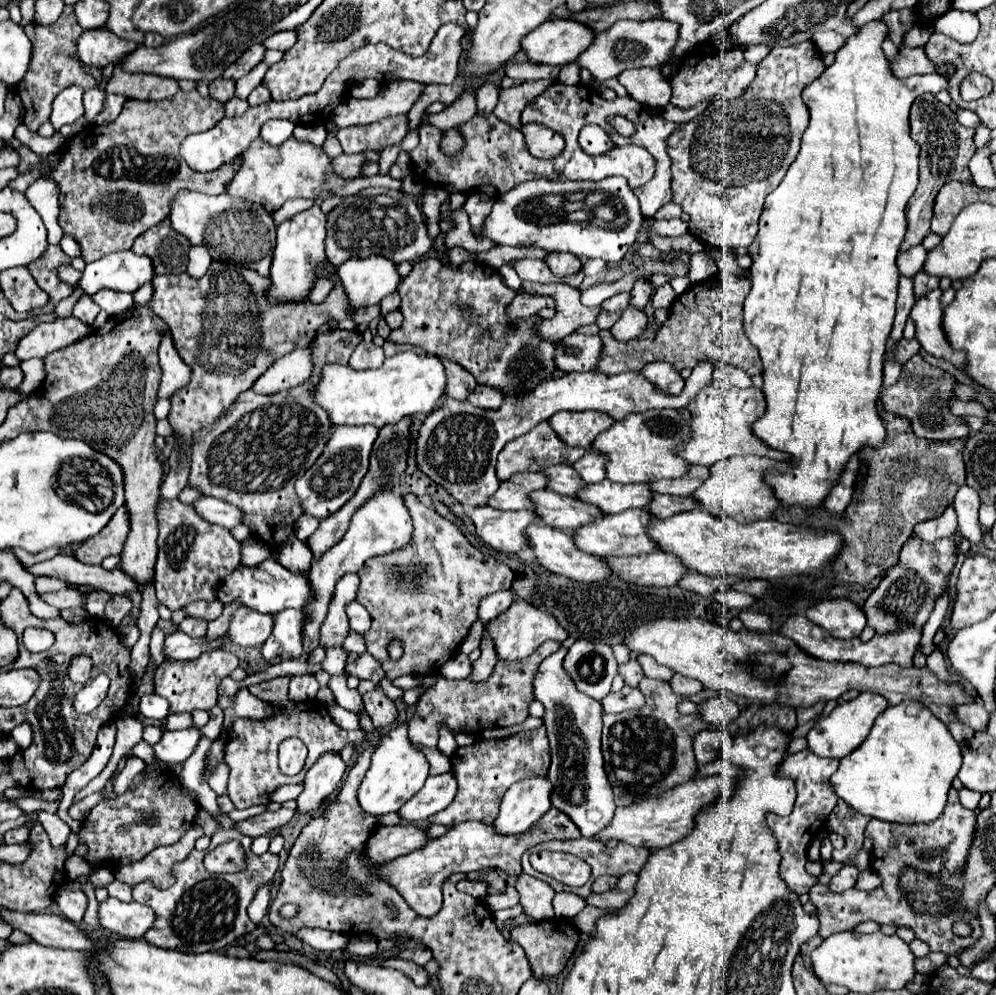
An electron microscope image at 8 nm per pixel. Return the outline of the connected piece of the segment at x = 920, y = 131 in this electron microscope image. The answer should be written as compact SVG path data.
M933 94L917 96L917 100L911 106L909 122L911 122L911 138L921 146L921 152L919 152L919 184L907 204L907 234L901 244L901 252L921 244L923 238L929 234L931 216L933 216L933 200L939 188L947 180L971 182L967 164L969 164L969 158L975 154L973 128L961 126L955 120L955 112L947 104L941 104Z

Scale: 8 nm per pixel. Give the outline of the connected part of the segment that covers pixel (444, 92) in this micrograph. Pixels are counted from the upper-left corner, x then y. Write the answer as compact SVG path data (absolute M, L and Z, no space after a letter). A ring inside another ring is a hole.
M457 82L450 85L427 84L427 86L421 90L419 100L413 104L411 112L407 114L407 116L409 116L409 130L415 130L415 128L419 126L419 118L423 116L423 110L425 110L429 104L433 104L433 102L445 102L445 104L449 106L462 91L463 86Z

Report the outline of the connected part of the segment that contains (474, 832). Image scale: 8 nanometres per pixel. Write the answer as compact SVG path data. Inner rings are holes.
M549 808L549 812L529 832L523 832L521 836L497 836L489 824L461 822L441 838L429 840L423 848L381 864L381 868L375 868L375 874L389 886L393 886L419 916L433 916L441 908L441 904L437 904L437 894L441 894L441 884L447 876L455 872L475 872L483 868L499 868L511 876L517 876L517 872L521 870L521 856L531 846L551 838L573 840L579 836L579 828L569 820L569 816L565 816L557 808Z

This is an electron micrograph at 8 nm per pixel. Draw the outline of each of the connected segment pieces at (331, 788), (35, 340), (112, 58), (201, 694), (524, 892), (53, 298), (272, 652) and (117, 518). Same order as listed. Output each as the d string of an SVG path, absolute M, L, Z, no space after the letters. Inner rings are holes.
M327 752L313 764L313 768L305 776L305 790L297 798L297 812L299 814L309 814L321 808L321 804L335 792L339 786L343 772L345 772L345 762L341 760L339 754Z
M57 318L55 322L39 324L35 330L31 330L15 350L15 356L19 362L25 362L29 358L45 358L47 354L67 348L83 338L93 334L93 328L83 324L77 318Z
M99 28L97 32L83 32L77 40L77 52L81 62L95 68L105 68L109 64L119 66L129 52L139 48L131 40L123 40L119 36L113 36L111 30Z
M215 648L203 652L195 660L175 662L165 660L155 672L155 692L169 700L169 712L193 712L193 710L211 710L217 704L217 686L219 682L229 676L239 666L235 654L227 652L225 648Z
M519 874L517 876L517 884L515 884L517 892L519 892L519 904L523 908L523 912L533 918L535 922L543 922L543 920L553 920L553 906L551 900L555 896L553 888L537 878L531 878L527 874Z
M47 246L47 250L37 258L33 260L27 268L31 272L31 276L35 278L35 282L41 286L41 289L45 290L49 296L49 300L45 307L43 307L43 313L51 313L54 311L56 304L64 298L71 295L74 287L69 286L61 282L57 278L57 266L61 264L69 264L71 260L63 254L63 250L59 246Z
M283 610L273 614L271 636L261 646L261 654L269 664L301 656L303 652L301 622L303 610Z
M119 508L115 516L109 520L109 524L97 536L91 536L75 550L75 556L77 558L81 556L79 560L87 564L101 564L103 558L111 554L119 556L121 542L125 540L127 532L129 532L129 524L125 516L125 508Z

